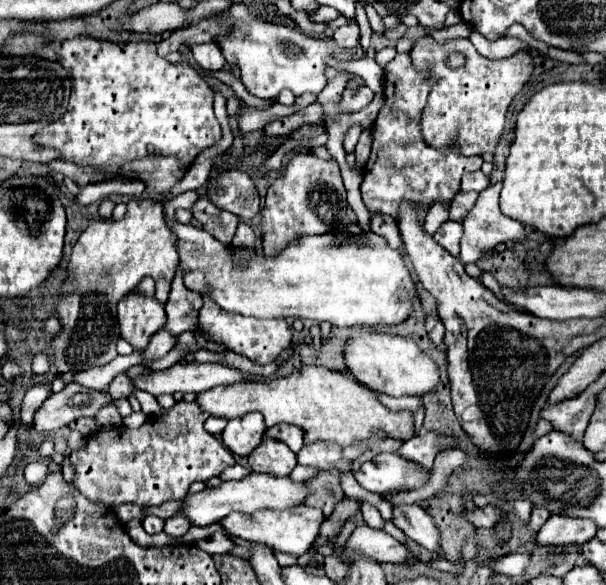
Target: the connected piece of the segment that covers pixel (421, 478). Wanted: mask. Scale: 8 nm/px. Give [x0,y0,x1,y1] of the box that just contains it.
[354,454,430,494]

